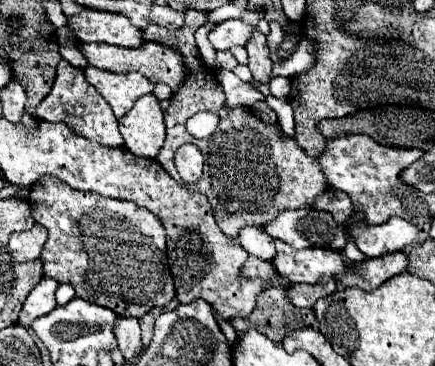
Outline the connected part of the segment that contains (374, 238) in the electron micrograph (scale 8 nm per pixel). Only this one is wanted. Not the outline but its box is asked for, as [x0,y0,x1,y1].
[346,217,418,257]

